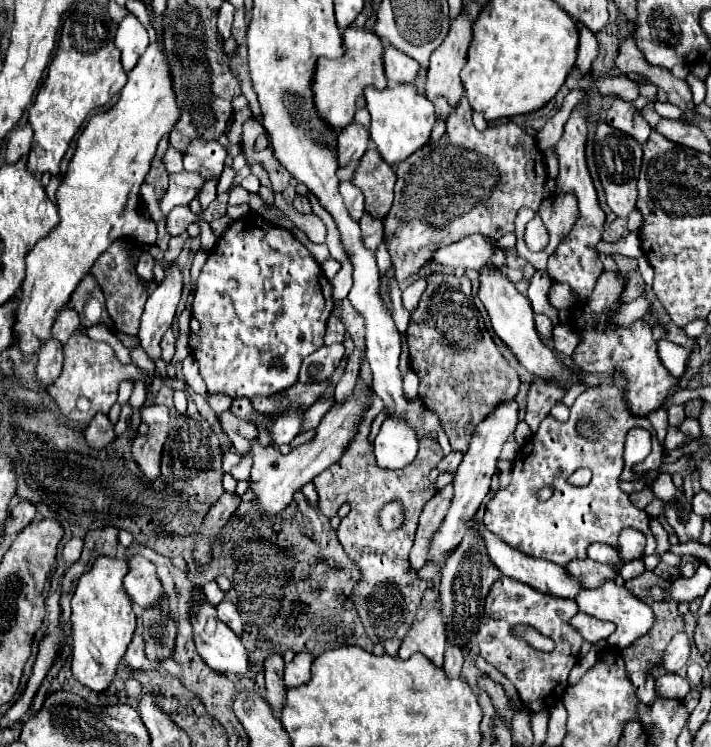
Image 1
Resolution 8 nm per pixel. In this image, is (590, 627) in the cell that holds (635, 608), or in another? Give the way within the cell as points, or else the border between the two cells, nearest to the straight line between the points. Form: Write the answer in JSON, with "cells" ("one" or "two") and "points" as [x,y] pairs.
{"cells":"two","points":[[580,612],[603,621],[612,621],[616,625],[616,630],[607,638]]}

